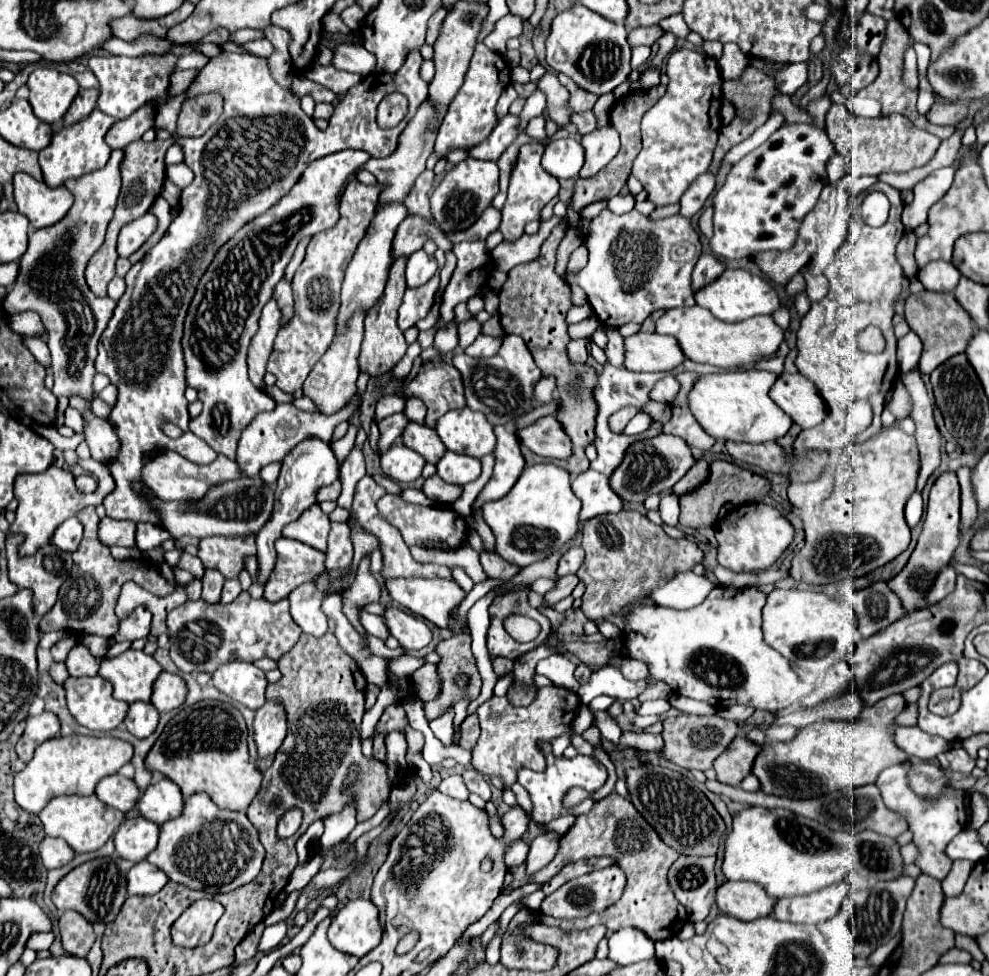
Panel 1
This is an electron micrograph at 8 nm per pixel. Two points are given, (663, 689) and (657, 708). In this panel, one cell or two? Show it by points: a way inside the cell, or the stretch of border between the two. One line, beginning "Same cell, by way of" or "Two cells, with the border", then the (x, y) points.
Two cells, with the border (642, 703), (656, 699), (668, 700)

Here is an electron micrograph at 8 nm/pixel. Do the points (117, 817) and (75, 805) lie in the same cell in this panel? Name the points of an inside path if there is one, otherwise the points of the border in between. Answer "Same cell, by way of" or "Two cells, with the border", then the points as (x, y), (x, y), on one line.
Same cell, by way of (107, 824)

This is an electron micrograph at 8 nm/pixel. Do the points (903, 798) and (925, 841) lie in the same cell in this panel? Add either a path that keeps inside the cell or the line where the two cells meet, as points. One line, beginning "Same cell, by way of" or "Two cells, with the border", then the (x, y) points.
Same cell, by way of (918, 821)

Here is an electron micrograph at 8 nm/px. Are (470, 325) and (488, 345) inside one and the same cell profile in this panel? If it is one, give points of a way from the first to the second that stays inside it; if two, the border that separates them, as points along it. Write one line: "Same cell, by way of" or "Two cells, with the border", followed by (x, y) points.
Two cells, with the border (464, 349), (467, 349), (477, 339), (477, 336), (479, 336), (479, 334), (482, 334), (483, 332)

